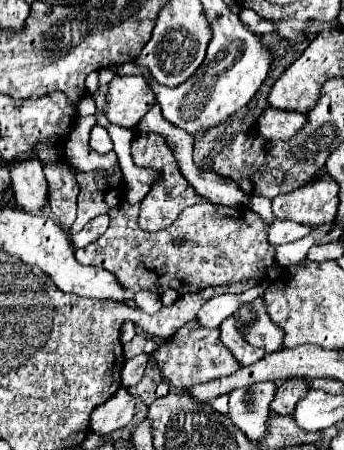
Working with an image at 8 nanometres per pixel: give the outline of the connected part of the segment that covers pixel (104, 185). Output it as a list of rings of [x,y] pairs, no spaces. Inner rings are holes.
[[[71,168],[71,170],[81,190],[77,196],[77,220],[69,230],[69,234],[75,234],[89,220],[93,220],[95,216],[107,214],[113,206],[121,202],[121,198],[117,196],[117,188],[111,186],[109,180],[125,180],[125,178],[121,168],[113,170],[113,174],[101,174],[97,170],[83,172],[77,168]]]

